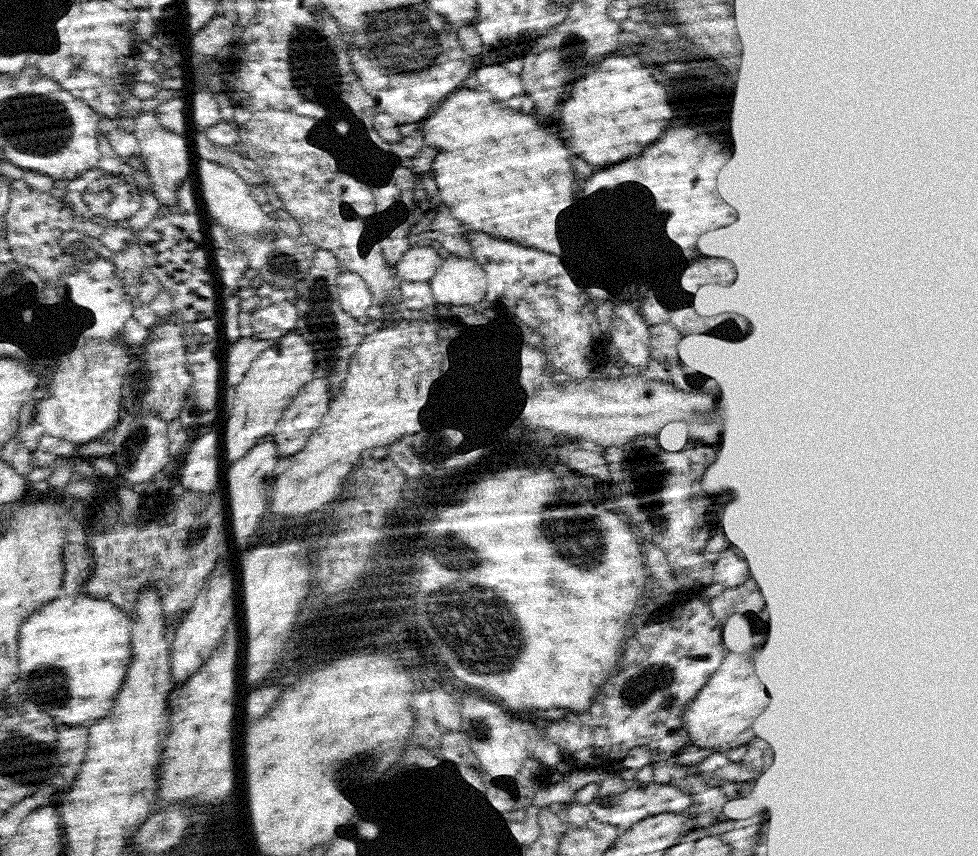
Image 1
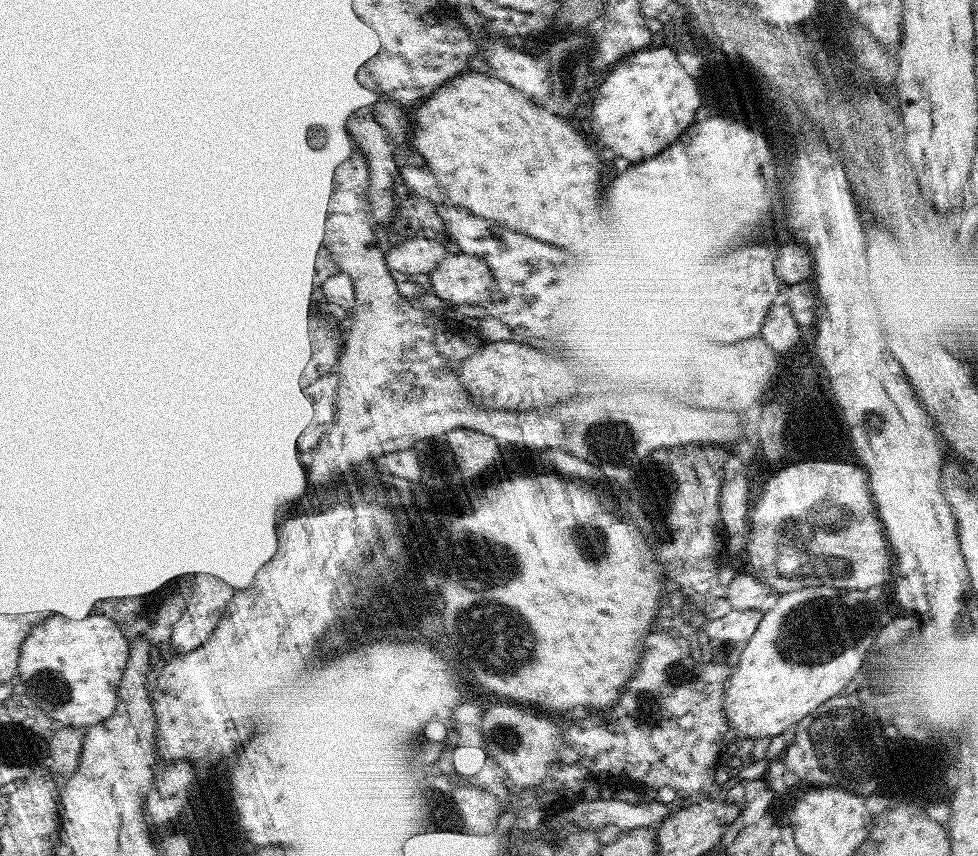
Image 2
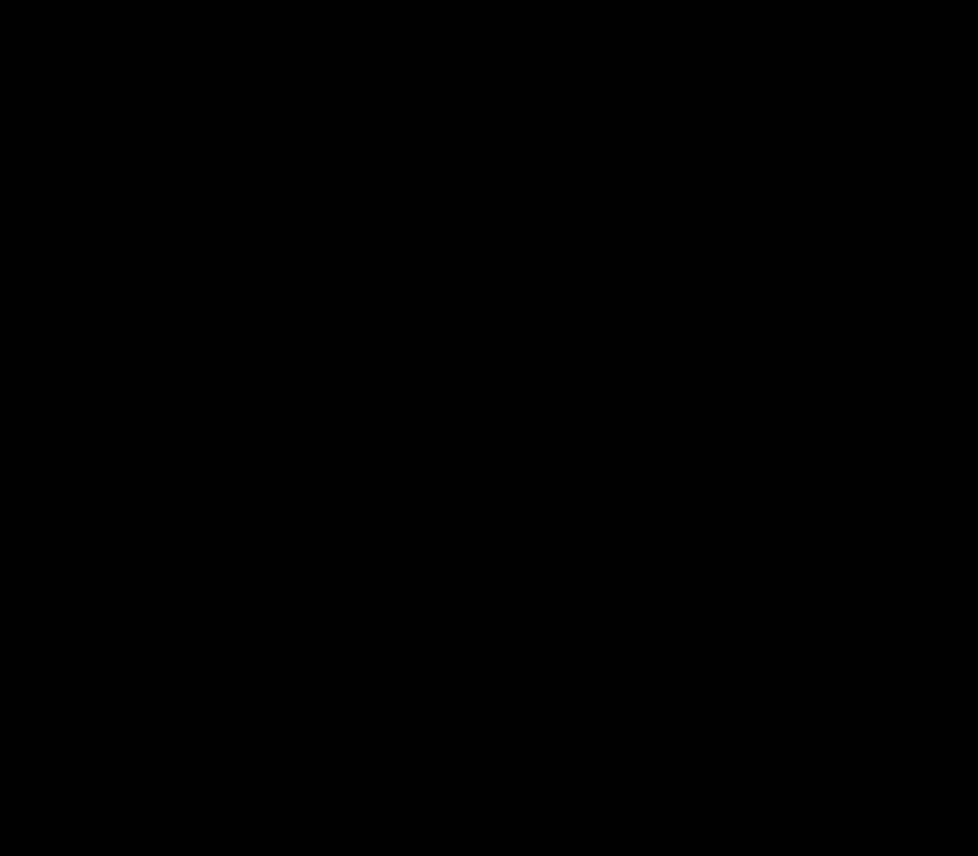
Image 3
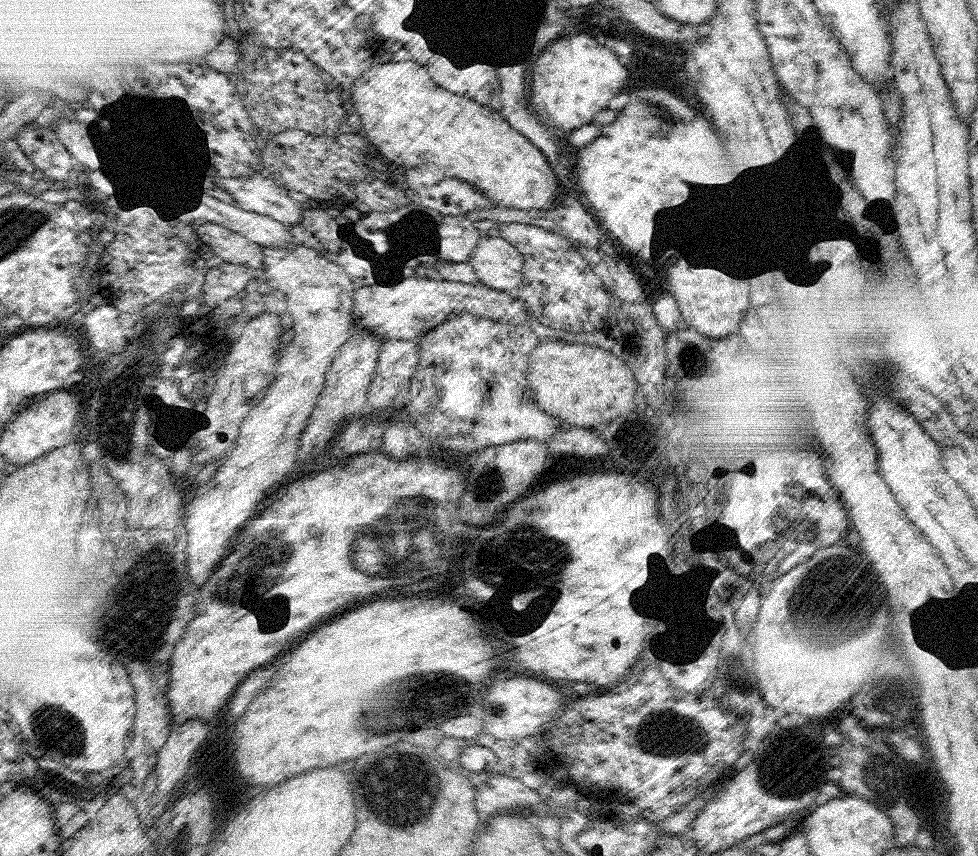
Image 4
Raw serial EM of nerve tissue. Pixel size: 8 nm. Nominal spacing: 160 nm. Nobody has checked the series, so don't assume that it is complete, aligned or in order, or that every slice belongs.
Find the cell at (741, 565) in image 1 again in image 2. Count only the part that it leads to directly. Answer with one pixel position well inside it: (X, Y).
(747, 594)

